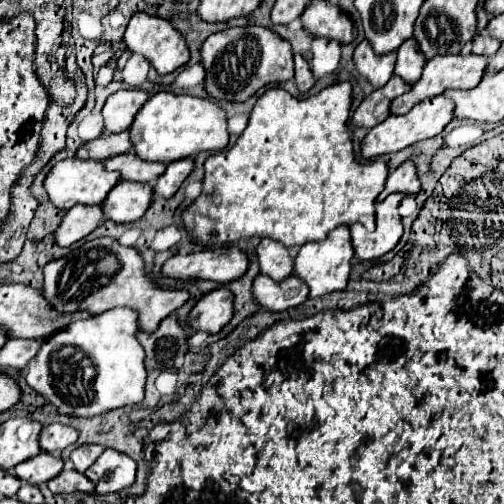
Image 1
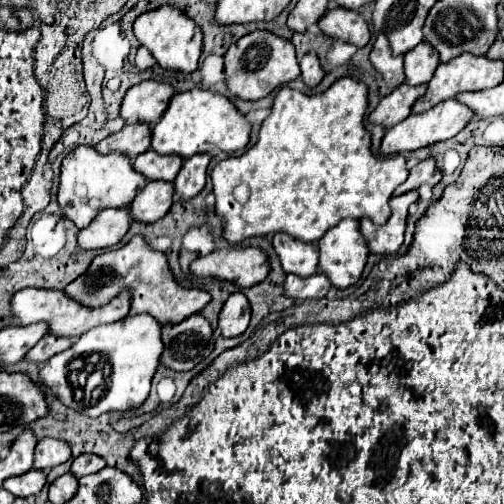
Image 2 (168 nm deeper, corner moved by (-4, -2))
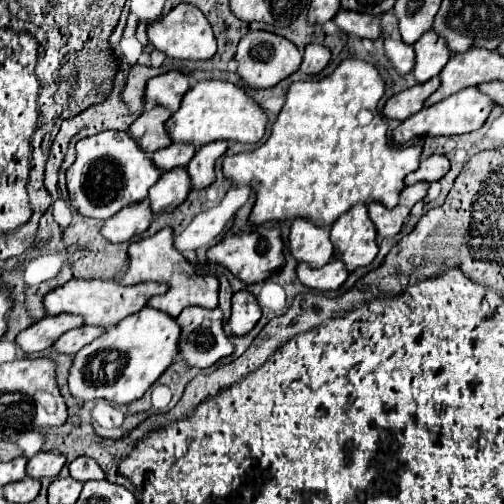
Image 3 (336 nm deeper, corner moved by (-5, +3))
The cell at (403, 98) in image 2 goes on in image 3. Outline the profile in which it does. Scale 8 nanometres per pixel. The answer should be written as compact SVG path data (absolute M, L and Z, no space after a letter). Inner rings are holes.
M434 76L424 84L416 84L408 90L402 90L398 94L394 94L392 98L388 98L388 102L384 104L384 116L392 118L392 120L406 120L408 116L412 116L414 112L422 110L424 100L436 92L436 88L440 86L440 78Z

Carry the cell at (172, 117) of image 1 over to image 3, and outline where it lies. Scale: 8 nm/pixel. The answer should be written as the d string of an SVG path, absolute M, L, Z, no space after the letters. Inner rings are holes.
M206 80L198 82L194 88L186 92L180 110L176 110L168 118L166 132L172 138L172 142L186 142L194 146L204 146L214 140L254 144L264 136L266 122L268 118L264 110L252 98L248 98L248 94L242 88L222 80Z

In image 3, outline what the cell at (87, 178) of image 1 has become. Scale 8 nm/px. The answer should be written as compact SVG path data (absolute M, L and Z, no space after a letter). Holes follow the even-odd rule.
M100 132L76 142L76 160L66 170L66 186L70 204L82 216L106 220L128 204L148 196L150 186L160 178L162 170L154 168L150 156L142 152L126 132Z

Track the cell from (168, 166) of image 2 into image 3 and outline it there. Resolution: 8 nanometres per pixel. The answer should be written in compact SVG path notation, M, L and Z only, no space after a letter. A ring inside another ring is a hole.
M170 144L162 150L156 150L152 154L152 162L160 170L174 170L174 168L186 168L192 160L196 148L192 144Z

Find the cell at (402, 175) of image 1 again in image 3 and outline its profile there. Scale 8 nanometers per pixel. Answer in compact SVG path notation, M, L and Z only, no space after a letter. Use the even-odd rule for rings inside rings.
M432 154L420 162L420 168L416 172L412 172L404 178L404 184L410 186L410 184L416 184L420 180L434 182L434 180L440 180L442 176L446 176L448 170L450 170L450 160L442 154Z

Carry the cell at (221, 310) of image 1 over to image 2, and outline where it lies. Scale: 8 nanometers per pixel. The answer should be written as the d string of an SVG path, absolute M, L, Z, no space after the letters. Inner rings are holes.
M231 293L221 311L221 329L225 337L241 335L251 319L251 307L243 293Z

